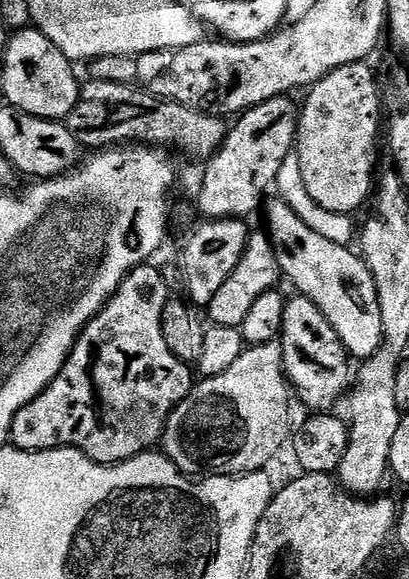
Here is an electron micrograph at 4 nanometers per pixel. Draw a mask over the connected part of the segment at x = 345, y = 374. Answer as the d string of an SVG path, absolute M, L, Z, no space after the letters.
M292 295L286 297L286 306L284 307L284 317L282 319L282 331L280 334L280 344L282 346L282 371L286 375L289 388L293 390L304 404L310 408L310 411L326 411L338 401L338 396L347 392L348 386L352 381L351 358L342 346L341 339L336 335L333 327L329 325L327 319L319 311L311 299L301 295Z

